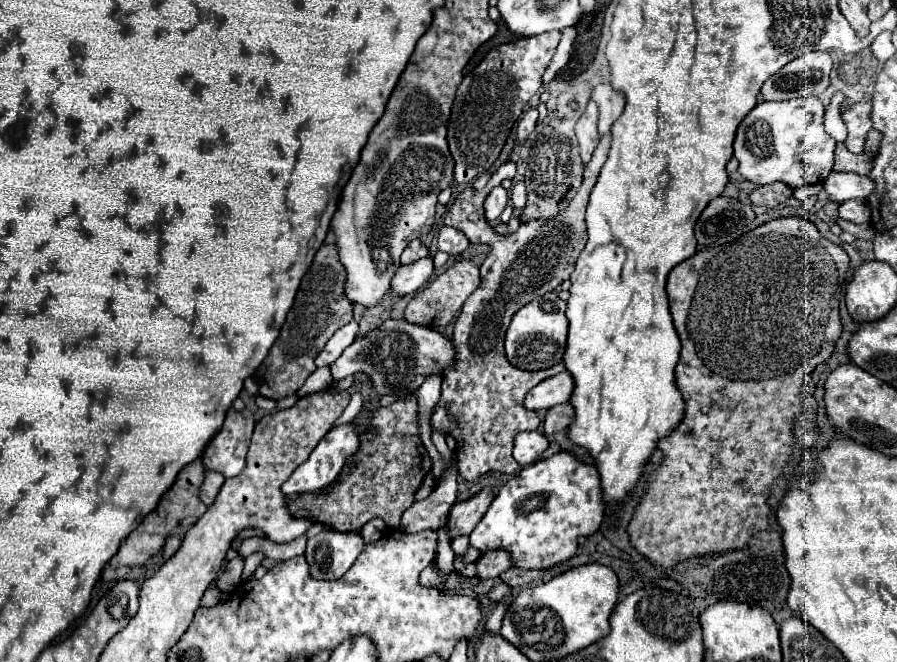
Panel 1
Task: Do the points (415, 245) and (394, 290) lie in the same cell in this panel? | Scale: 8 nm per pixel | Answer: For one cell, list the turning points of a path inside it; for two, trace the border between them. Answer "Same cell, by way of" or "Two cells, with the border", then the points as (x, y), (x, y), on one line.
Two cells, with the border (400, 266), (410, 265), (411, 263), (416, 263), (419, 262), (421, 259), (429, 257)

